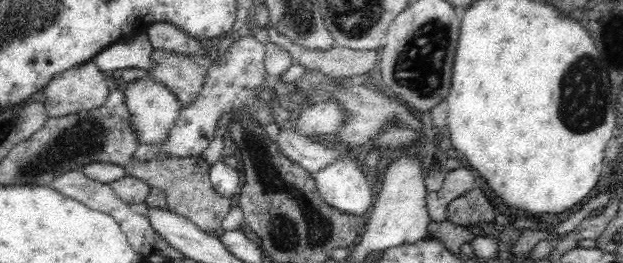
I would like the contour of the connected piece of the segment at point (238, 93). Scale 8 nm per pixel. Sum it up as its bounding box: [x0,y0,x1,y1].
[134,35,266,161]

